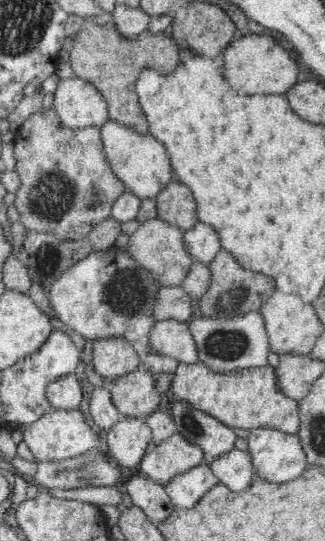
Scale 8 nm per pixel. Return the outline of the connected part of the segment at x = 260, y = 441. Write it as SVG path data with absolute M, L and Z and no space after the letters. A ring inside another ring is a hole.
M273 428L250 430L248 449L254 473L276 484L292 482L307 469L307 456L297 434Z

